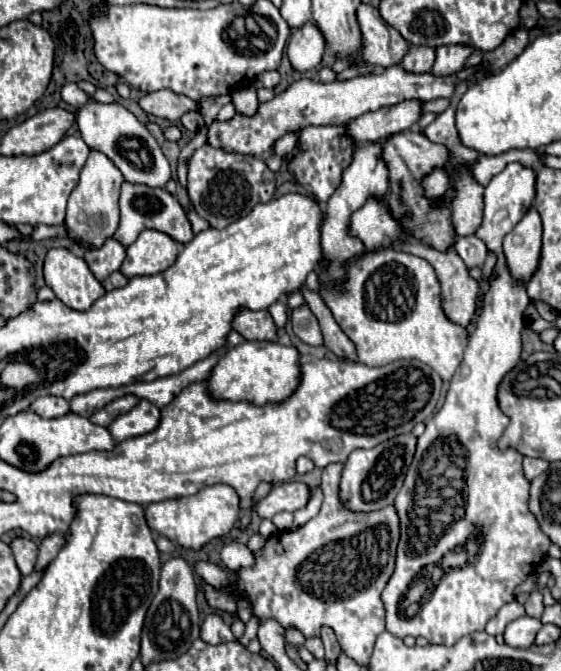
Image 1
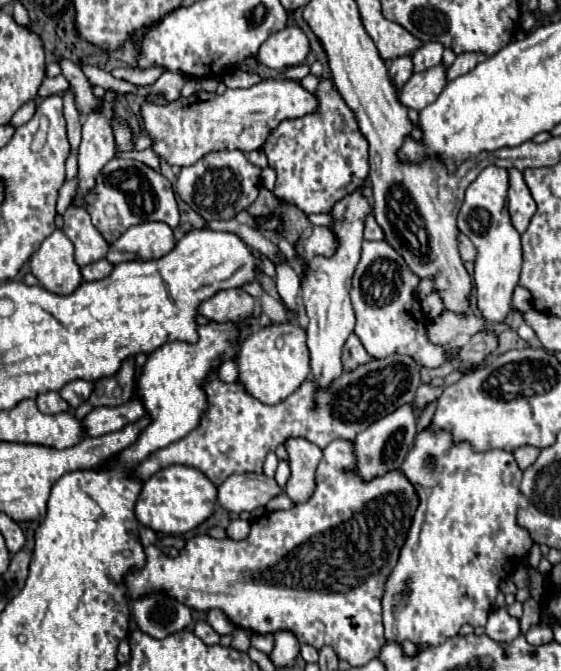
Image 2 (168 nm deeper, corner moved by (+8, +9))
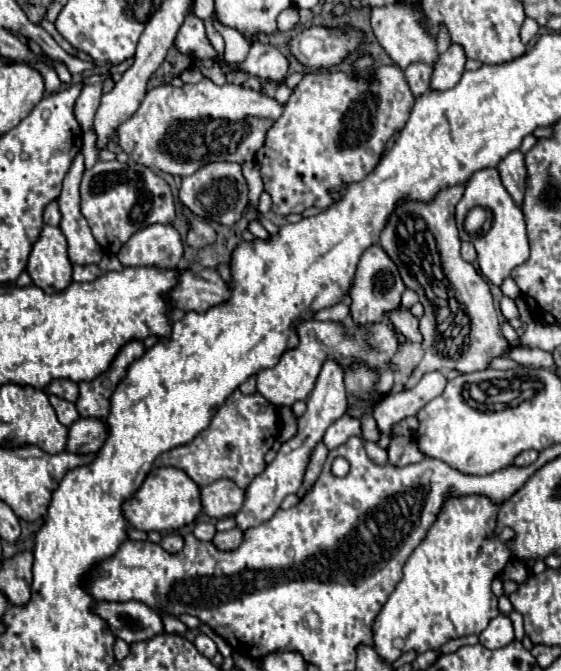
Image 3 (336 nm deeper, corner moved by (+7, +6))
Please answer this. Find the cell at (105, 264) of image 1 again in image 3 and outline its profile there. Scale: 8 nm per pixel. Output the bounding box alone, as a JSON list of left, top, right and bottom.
[58,154,102,264]

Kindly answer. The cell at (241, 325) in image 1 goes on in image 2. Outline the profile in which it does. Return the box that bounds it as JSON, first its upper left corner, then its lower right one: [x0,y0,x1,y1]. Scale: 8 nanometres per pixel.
[199,289,255,321]

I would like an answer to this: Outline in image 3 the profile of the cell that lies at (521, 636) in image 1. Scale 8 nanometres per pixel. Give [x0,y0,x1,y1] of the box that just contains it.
[480,614,514,648]

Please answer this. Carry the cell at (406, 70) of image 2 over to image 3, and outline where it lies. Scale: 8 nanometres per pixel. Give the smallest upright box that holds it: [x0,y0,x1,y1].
[256,64,414,214]

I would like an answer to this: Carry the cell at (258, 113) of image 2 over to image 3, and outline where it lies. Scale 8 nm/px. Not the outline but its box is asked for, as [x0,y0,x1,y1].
[118,78,284,178]

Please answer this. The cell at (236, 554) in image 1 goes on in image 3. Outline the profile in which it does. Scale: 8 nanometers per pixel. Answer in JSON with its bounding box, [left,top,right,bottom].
[194,524,216,540]

